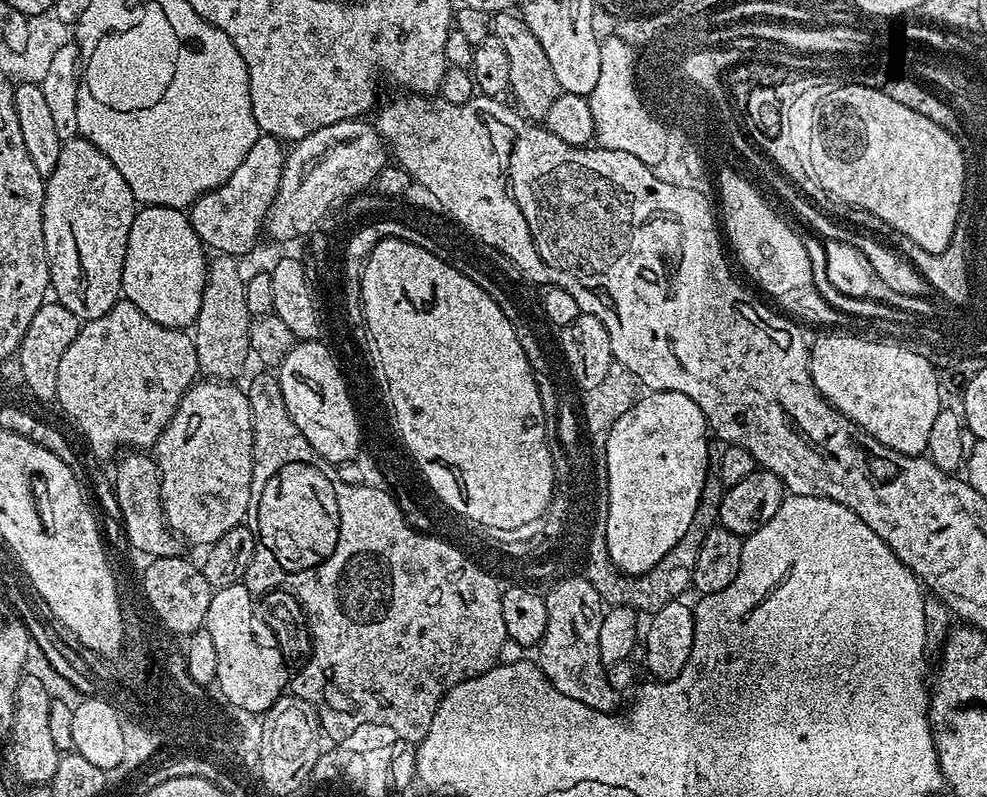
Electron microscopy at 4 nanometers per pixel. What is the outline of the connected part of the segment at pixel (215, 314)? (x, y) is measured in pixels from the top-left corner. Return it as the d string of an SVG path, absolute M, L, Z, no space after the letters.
M219 254L208 261L208 277L194 325L194 339L200 372L209 380L235 381L244 363L250 360L250 326L254 318L246 310L246 276L236 264L239 264L237 257Z

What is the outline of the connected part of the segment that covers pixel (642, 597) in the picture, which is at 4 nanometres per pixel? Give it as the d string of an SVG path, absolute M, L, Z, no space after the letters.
M709 474L706 478L706 482L702 486L702 494L700 495L700 505L698 506L698 510L694 510L694 518L692 519L692 525L690 526L690 530L686 530L686 534L682 534L682 538L678 538L678 546L674 546L674 550L670 550L670 554L666 554L666 558L662 558L662 562L658 562L658 566L654 566L650 571L646 574L642 574L641 576L625 576L623 572L617 570L614 566L614 562L610 558L610 554L606 550L606 540L600 540L600 536L596 536L596 540L592 540L592 564L588 564L588 581L590 582L590 586L594 586L594 590L598 590L598 594L600 595L601 601L605 605L608 606L619 606L622 608L634 608L639 613L651 614L653 612L657 612L658 610L662 610L662 606L666 606L666 602L670 602L671 600L681 599L685 594L684 591L689 591L692 588L692 575L694 574L694 562L698 562L698 550L702 550L702 538L706 538L706 534L711 530L711 528L717 527L718 521L720 519L720 503L722 502L722 498L724 497L726 491L726 486L723 484L720 479L716 477L715 474Z

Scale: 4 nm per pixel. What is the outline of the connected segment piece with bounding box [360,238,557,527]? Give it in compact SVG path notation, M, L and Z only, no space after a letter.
M387 239L378 242L373 252L363 264L360 273L360 302L364 312L364 320L372 337L375 348L375 359L379 361L381 373L392 387L394 411L400 420L400 429L407 438L410 451L416 452L416 460L448 460L448 468L456 468L456 476L464 476L464 513L470 514L483 523L507 527L530 520L544 508L549 485L557 482L552 469L551 452L547 448L548 432L544 428L546 415L540 397L538 376L531 370L530 362L522 350L522 342L515 333L510 319L502 312L500 306L490 294L475 285L468 277L464 277L452 262L436 256L430 250L423 249L419 242L411 239Z

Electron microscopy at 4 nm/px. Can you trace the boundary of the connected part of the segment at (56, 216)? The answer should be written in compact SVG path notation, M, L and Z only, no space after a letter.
M83 138L64 141L62 154L58 154L58 166L54 174L46 178L44 186L44 221L42 234L46 242L48 259L48 279L51 291L56 292L55 299L70 314L82 322L102 318L121 299L122 270L126 258L126 246L130 238L130 226L138 211L138 202L126 186L126 178L118 174L118 166L98 150L91 142Z

